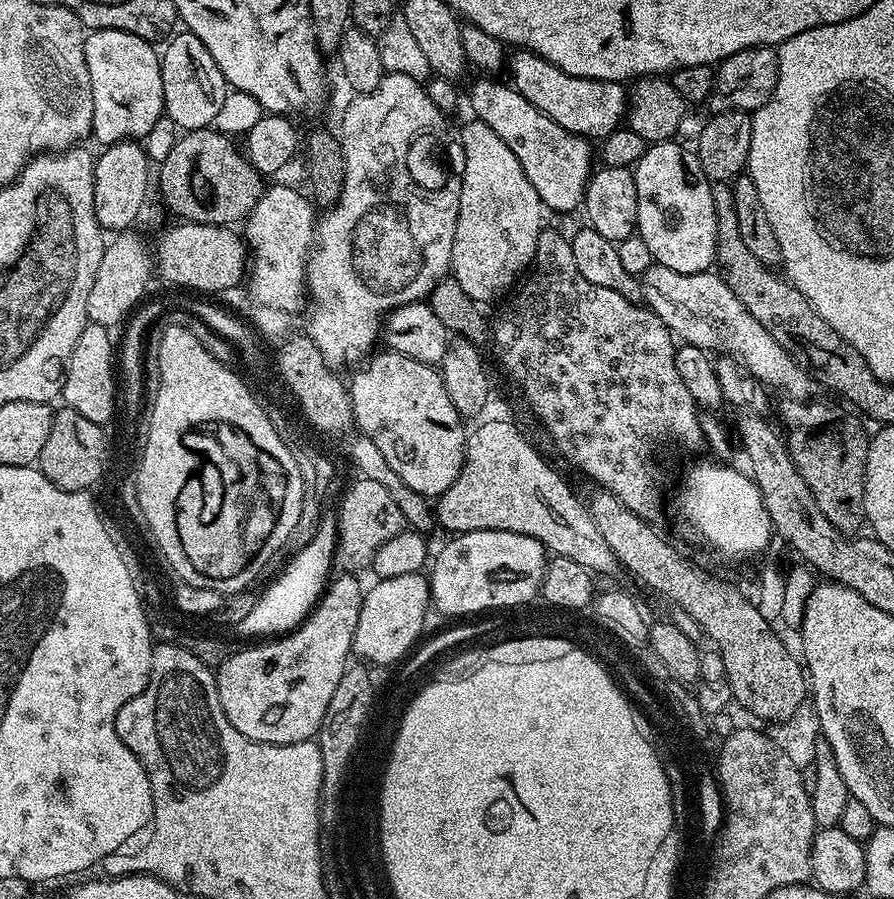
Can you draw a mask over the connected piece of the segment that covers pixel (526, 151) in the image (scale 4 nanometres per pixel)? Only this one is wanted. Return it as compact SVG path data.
M496 78L476 79L480 80L473 82L472 93L468 96L472 103L471 115L490 126L506 142L549 213L572 212L575 208L577 211L584 203L584 192L594 171L593 145L578 134L570 134L570 130L562 130L558 122L530 106L530 102L507 83L499 84Z

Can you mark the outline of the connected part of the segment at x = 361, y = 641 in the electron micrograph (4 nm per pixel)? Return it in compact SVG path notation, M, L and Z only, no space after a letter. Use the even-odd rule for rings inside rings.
M415 572L402 574L402 578L377 579L375 583L364 594L356 636L352 639L353 653L364 660L373 660L376 664L403 661L422 636L422 618L425 617L432 598L429 577Z

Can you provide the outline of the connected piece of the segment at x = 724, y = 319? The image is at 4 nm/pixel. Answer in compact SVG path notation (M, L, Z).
M654 262L642 275L642 283L643 303L651 308L677 341L700 347L709 354L733 356L755 380L773 393L781 392L781 397L811 400L817 395L816 379L788 351L778 346L774 334L770 334L770 330L766 330L766 326L738 302L734 290L730 290L715 271L678 274L678 270Z

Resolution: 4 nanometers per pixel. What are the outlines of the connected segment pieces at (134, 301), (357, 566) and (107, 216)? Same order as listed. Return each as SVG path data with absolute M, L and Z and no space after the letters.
M132 230L125 231L113 239L116 240L113 244L111 241L105 247L94 286L90 290L90 298L86 302L89 321L109 330L115 329L115 324L125 315L124 320L145 299L144 287L147 286L148 279L154 276L153 253L144 249L134 233Z
M356 478L356 481L345 490L344 497L340 500L340 508L338 507L336 512L336 518L337 542L334 564L337 569L340 567L339 571L344 574L360 574L363 568L371 569L374 554L378 554L378 550L382 550L382 546L386 546L386 542L390 542L390 538L394 538L406 528L402 510L398 508L398 502L394 502L390 490L386 490L386 486L382 486L382 482L363 478Z
M122 140L119 144L107 145L104 153L95 157L94 214L101 229L109 233L120 234L131 229L144 208L144 199L148 196L148 156L142 145L135 140Z

